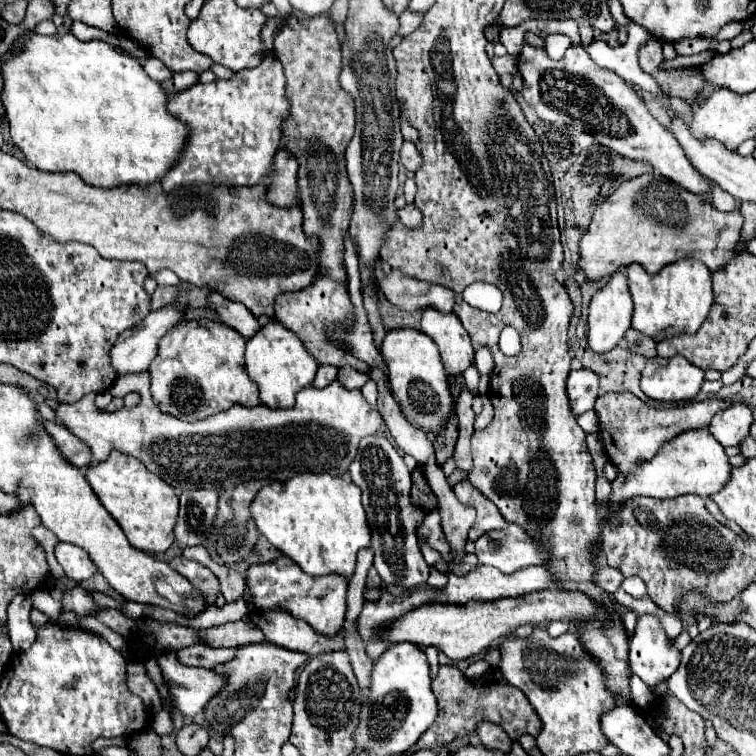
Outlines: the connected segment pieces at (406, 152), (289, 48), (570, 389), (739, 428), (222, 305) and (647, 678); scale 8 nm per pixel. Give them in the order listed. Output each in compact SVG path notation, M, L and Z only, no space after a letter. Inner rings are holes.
M404 140L402 148L400 148L400 164L404 164L404 168L412 170L412 172L418 168L418 164L422 164L422 156L418 156L414 142Z
M292 10L290 18L282 22L274 38L274 52L284 66L286 72L286 96L292 102L290 116L284 122L284 138L286 150L296 154L300 170L298 170L298 190L300 204L304 210L304 232L308 236L318 236L322 250L322 272L314 280L314 284L306 290L292 292L288 296L278 296L274 300L274 316L280 324L292 330L306 350L316 358L318 364L352 366L360 372L366 372L366 364L348 354L340 344L328 338L328 328L334 322L340 322L342 328L350 328L352 310L350 296L346 286L344 272L344 234L348 230L354 192L350 188L350 180L346 176L346 160L344 152L354 134L356 110L354 100L340 88L340 46L334 30L334 22L330 12L320 16L308 16L304 12Z
M572 370L566 382L566 394L574 416L580 416L594 408L598 398L598 376L592 370Z
M738 402L730 406L730 410L718 412L708 430L710 434L726 448L726 446L738 446L738 442L750 434L750 424L752 424L752 410Z
M216 292L210 294L208 300L216 308L222 322L226 326L234 328L236 332L240 332L244 338L252 338L262 328L260 322L256 320L256 316L252 312L248 312L248 308L242 306L240 302L232 302L232 300L224 298L222 294L216 294Z
M626 610L622 614L622 622L628 630L628 636L632 636L632 630L634 630L634 636L630 640L630 668L636 676L640 676L650 688L658 686L662 680L670 678L672 672L676 672L676 668L680 666L680 650L672 648L672 642L666 634L666 630L662 628L662 622L658 620L658 616L654 614L642 614L636 622L636 612L634 610Z

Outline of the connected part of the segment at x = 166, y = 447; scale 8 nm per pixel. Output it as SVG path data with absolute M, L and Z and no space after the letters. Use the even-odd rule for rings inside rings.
M138 372L132 374L132 378L138 378L142 382L142 402L133 408L123 407L115 412L100 410L94 404L94 394L84 396L82 400L74 404L60 404L54 408L56 422L62 424L66 430L70 430L74 436L78 436L92 452L94 462L104 462L106 456L110 456L112 450L118 450L122 454L138 458L150 472L160 476L166 484L180 490L230 490L238 486L240 482L248 480L276 480L284 482L292 478L294 474L302 472L314 472L314 474L330 474L330 476L342 476L350 462L354 460L358 452L358 442L364 436L376 434L376 430L382 424L382 416L378 410L374 410L362 396L360 390L348 390L338 380L328 384L326 388L314 388L306 386L296 394L296 406L288 410L270 410L264 404L254 408L242 408L232 406L228 412L220 412L214 416L208 416L204 420L186 422L176 416L160 412L160 408L152 402L150 396L150 374Z

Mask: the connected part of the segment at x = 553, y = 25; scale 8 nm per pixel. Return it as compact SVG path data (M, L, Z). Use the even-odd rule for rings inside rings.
M550 20L546 24L546 34L566 34L572 40L572 46L580 44L580 34L578 34L578 24L576 20Z

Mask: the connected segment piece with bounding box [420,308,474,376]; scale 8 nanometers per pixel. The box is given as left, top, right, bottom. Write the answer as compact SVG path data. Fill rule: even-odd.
M426 308L426 312L422 314L420 330L438 344L442 364L448 374L460 376L474 362L474 348L456 316Z

